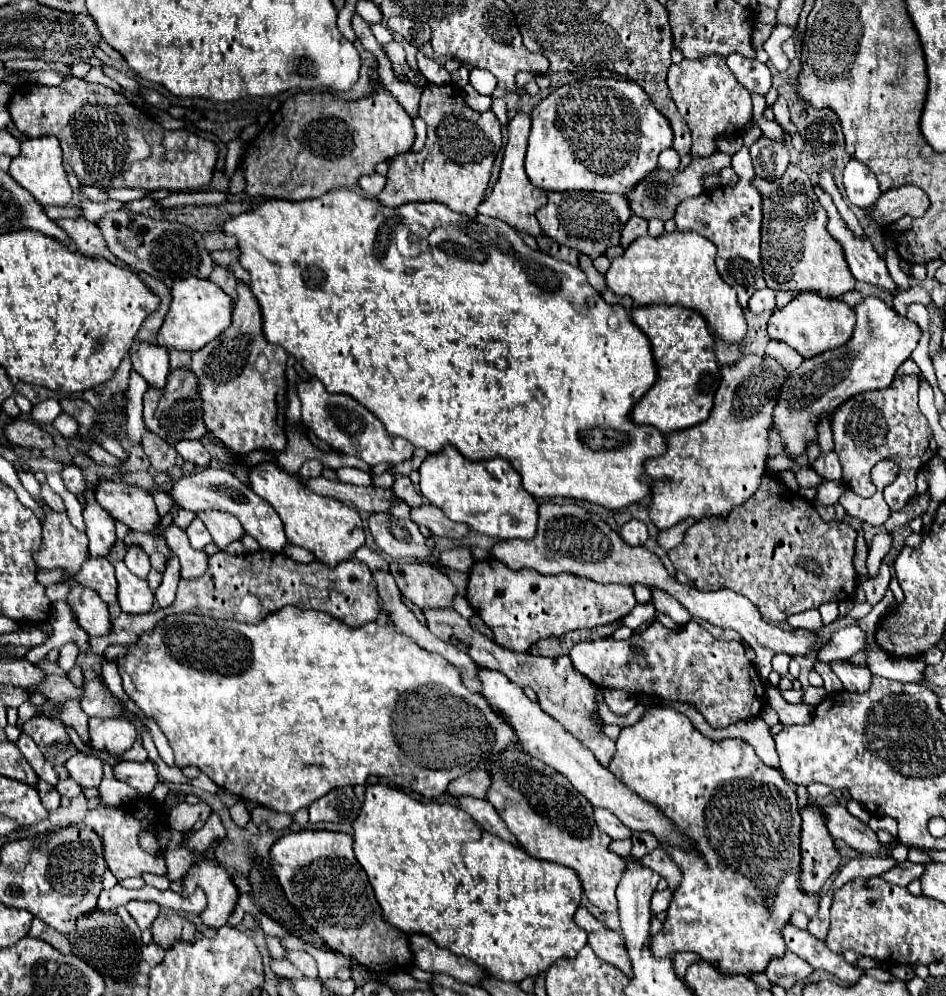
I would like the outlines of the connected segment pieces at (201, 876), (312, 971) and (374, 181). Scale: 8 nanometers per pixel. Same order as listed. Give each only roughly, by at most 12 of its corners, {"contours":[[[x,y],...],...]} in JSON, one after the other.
{"contours":[[[197,858],[187,872],[185,896],[197,886],[207,894],[203,924],[221,928],[235,904],[237,888],[223,864]],[[287,950],[291,960],[307,978],[317,976],[317,964],[307,952]],[[371,174],[361,178],[365,196],[375,196],[385,188],[385,176]]]}

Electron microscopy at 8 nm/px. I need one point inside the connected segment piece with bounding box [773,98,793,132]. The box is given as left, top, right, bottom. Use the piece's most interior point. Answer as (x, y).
(780, 108)

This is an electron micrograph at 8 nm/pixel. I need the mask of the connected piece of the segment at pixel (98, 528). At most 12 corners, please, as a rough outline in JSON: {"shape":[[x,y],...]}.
{"shape":[[95,482],[83,496],[89,558],[107,558],[115,546],[115,524],[93,498]]}

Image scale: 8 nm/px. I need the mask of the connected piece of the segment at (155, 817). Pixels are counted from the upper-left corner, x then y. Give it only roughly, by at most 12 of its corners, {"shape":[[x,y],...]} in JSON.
{"shape":[[151,798],[89,810],[85,826],[103,842],[117,880],[165,876],[163,850],[149,854],[139,834],[167,826]]}

